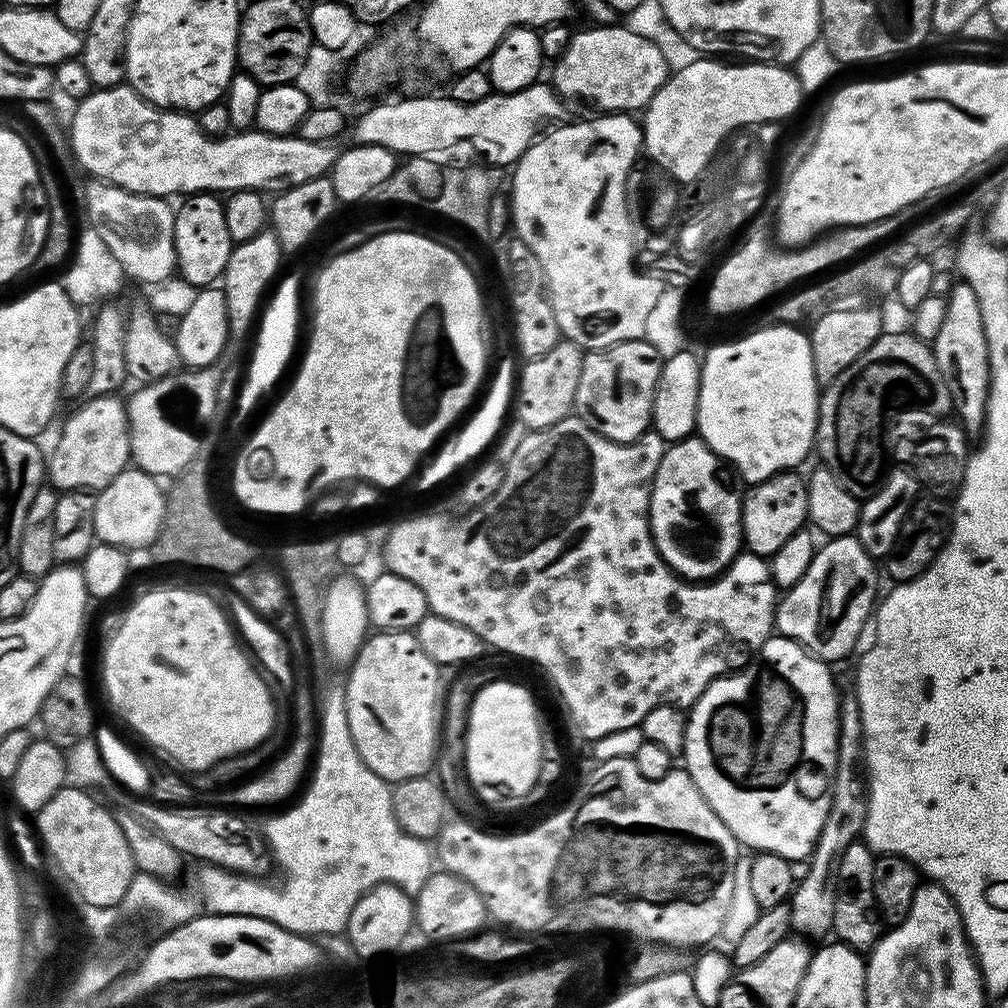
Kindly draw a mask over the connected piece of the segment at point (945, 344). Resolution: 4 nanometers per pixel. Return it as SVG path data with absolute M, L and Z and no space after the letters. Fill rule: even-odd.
M957 283L946 297L945 318L934 339L934 351L938 366L945 370L956 368L954 384L958 389L959 423L969 437L983 433L988 419L988 393L992 387L992 370L986 334L982 330L982 314L978 310L978 298L968 284Z

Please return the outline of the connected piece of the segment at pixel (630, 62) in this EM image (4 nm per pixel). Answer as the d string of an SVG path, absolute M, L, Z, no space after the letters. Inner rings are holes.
M589 26L573 31L566 50L555 61L556 73L550 77L561 97L582 96L593 100L600 110L615 110L632 114L647 108L654 94L666 83L670 75L665 52L652 40L632 34L623 26Z

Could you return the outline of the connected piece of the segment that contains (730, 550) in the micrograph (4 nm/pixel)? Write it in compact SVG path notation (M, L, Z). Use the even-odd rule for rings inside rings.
M696 434L689 436L687 440L669 443L665 447L662 462L658 462L656 477L652 479L648 507L648 525L652 530L652 541L656 543L656 548L668 567L689 582L715 581L720 573L725 572L736 561L736 557L745 547L742 492L736 489L731 475L733 476L733 473L726 467L725 461Z

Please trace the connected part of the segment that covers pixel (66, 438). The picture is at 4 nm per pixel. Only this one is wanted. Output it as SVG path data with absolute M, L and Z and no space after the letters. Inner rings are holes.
M96 396L88 400L68 421L46 456L46 480L60 492L105 488L130 464L128 447L128 413L123 399Z

